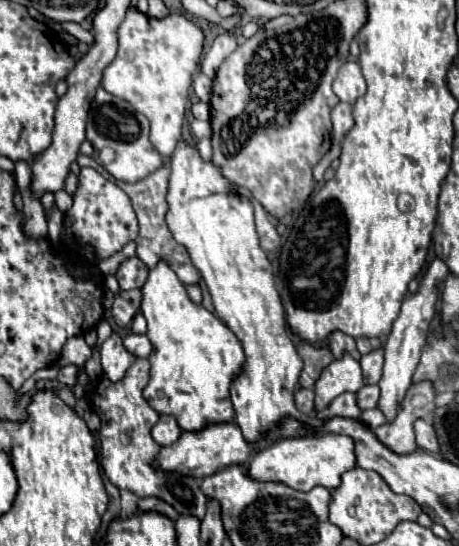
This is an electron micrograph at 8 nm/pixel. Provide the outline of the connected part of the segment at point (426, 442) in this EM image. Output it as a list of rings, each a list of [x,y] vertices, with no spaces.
[[[416,420],[414,430],[416,430],[416,442],[420,448],[434,452],[434,454],[440,454],[440,444],[438,444],[433,424],[426,422],[426,420]]]

